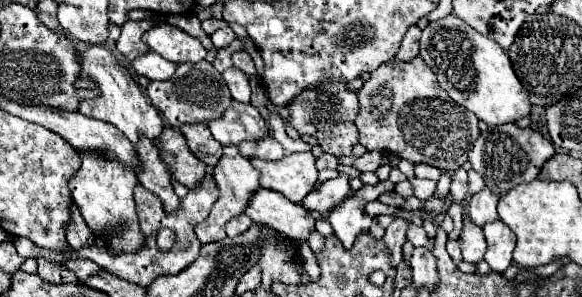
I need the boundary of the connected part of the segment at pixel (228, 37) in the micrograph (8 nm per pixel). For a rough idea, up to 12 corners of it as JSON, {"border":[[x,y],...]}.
{"border":[[224,26],[212,34],[212,42],[226,48],[234,38],[234,30]]}

